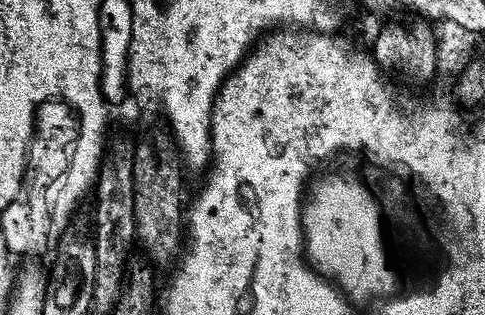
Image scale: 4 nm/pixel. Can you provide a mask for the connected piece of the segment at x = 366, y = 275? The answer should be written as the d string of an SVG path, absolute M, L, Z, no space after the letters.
M349 174L320 175L307 186L302 201L302 241L310 243L314 264L320 273L334 275L353 299L386 295L394 279L390 279L382 250L376 247L378 210L374 211L369 190Z

